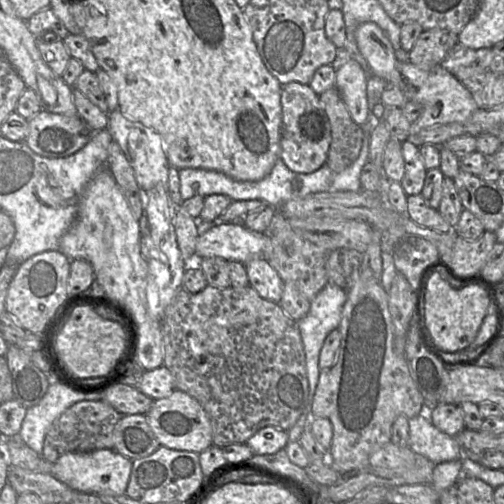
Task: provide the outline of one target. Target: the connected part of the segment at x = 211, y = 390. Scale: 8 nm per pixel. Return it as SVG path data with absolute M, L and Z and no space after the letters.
M208 285L196 294L189 293L180 287L164 310L160 321L160 331L163 342L163 365L174 377L174 389L186 392L202 405L212 423L214 446L246 443L250 437L266 426L287 431L301 416L310 414L312 397L306 372L305 351L296 320L288 316L278 303L262 298L251 286L216 288Z

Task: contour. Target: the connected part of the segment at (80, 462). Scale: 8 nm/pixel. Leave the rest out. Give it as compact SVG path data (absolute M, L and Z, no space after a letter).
M97 449L61 455L51 465L51 474L72 489L83 493L123 495L129 482L131 468L132 460L114 449Z

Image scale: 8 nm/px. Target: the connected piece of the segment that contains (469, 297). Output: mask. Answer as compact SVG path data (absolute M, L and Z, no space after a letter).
M434 273L428 280L421 302L421 318L435 344L449 352L463 351L474 338L488 311L488 297L478 285L455 290L449 281Z

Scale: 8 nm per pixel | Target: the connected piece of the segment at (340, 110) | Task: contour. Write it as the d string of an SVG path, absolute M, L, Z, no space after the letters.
M331 88L318 96L331 125L332 139L325 165L340 173L357 159L365 131L353 121L336 88Z

